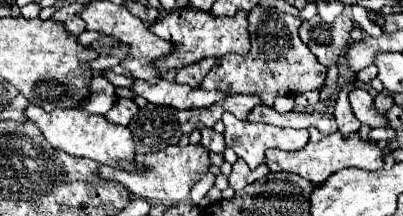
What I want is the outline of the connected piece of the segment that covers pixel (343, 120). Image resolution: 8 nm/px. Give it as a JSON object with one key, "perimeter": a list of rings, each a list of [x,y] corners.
{"perimeter":[[[353,77],[351,81],[347,81],[347,83],[341,87],[339,97],[337,97],[337,101],[335,101],[335,111],[333,111],[333,115],[335,115],[337,125],[339,125],[339,131],[341,131],[343,135],[357,133],[357,131],[359,131],[359,125],[361,125],[361,123],[355,119],[355,115],[353,115],[353,111],[351,111],[351,103],[349,103],[349,93],[357,87],[355,83],[357,83],[355,77]]]}

